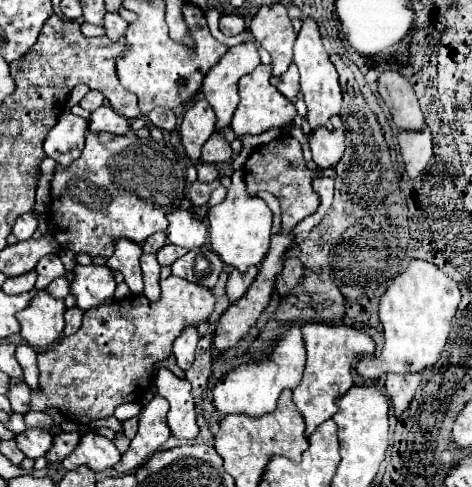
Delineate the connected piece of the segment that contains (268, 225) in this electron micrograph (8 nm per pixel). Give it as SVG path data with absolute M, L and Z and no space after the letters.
M236 170L232 174L232 186L224 202L212 206L208 210L208 236L212 250L222 258L224 264L246 272L250 266L258 266L262 258L270 250L272 236L272 212L270 208L256 196L250 196L244 186L244 172Z

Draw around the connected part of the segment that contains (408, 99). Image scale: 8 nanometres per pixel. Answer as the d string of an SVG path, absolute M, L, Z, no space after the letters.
M382 72L378 78L378 92L390 108L392 120L400 130L424 130L426 122L420 112L412 84L398 72Z

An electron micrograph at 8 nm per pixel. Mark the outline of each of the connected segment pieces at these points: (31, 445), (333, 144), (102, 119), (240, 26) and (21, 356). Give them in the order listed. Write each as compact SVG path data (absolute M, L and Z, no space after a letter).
M28 428L26 432L16 436L18 448L24 450L28 458L40 458L46 456L46 452L52 448L52 436L40 428Z
M338 115L331 118L332 130L328 128L316 128L316 132L312 132L310 136L310 150L312 150L312 160L320 166L320 168L334 168L346 150L344 144L344 128L342 128L342 120Z
M104 104L90 114L90 130L110 132L110 134L128 134L130 122L124 116L120 116L112 106Z
M230 14L230 16L222 16L222 18L220 18L220 32L222 32L222 34L226 34L226 36L236 36L236 34L240 34L240 32L244 32L244 30L246 30L246 24L244 24L244 20L242 20L240 16Z
M22 344L16 348L16 360L24 368L24 374L30 378L38 376L38 366L36 366L36 350L28 344Z

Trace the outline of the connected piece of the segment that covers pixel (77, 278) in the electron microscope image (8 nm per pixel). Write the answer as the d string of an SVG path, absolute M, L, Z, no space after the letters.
M76 266L74 280L70 282L70 294L76 298L76 306L84 312L106 304L114 298L116 282L108 266Z

